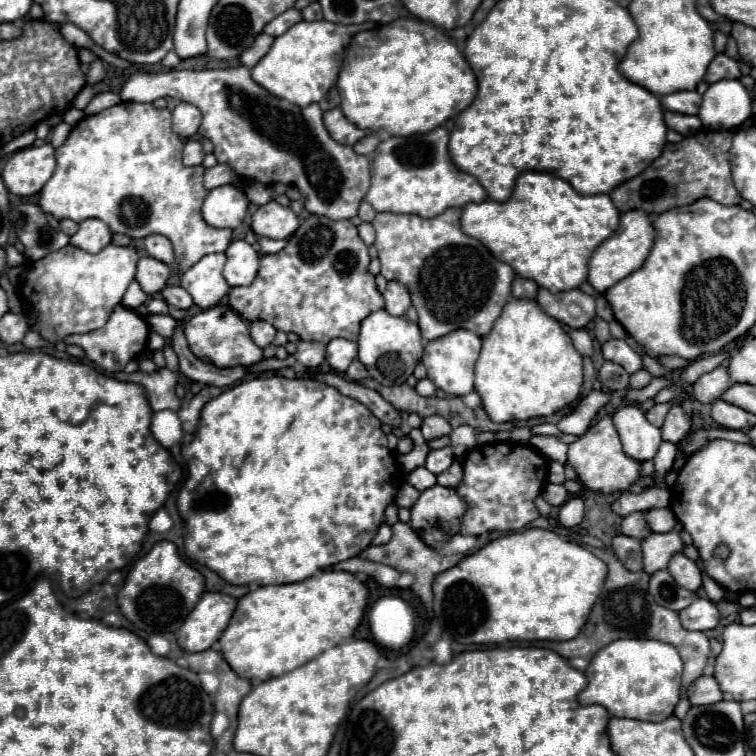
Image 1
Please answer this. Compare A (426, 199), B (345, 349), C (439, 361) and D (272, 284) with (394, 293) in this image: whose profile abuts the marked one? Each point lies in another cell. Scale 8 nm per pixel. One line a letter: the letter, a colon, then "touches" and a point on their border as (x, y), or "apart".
A: apart
B: apart
C: apart
D: touches (383, 300)

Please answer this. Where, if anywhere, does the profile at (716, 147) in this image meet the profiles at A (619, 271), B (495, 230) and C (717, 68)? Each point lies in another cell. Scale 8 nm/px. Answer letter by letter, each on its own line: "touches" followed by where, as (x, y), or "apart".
A: touches (637, 210)
B: touches (613, 203)
C: apart

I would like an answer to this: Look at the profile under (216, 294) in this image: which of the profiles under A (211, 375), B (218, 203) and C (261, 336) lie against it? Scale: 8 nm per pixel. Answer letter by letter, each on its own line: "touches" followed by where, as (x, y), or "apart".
A: apart
B: apart
C: apart

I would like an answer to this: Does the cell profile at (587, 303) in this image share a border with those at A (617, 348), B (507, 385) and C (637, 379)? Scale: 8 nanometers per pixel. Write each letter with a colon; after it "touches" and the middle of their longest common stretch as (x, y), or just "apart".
A: apart
B: touches (551, 315)
C: apart

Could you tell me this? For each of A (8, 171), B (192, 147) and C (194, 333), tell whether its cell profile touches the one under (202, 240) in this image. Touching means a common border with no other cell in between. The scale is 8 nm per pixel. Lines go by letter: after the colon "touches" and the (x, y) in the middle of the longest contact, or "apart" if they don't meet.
A: touches (51, 175)
B: touches (182, 160)
C: apart

